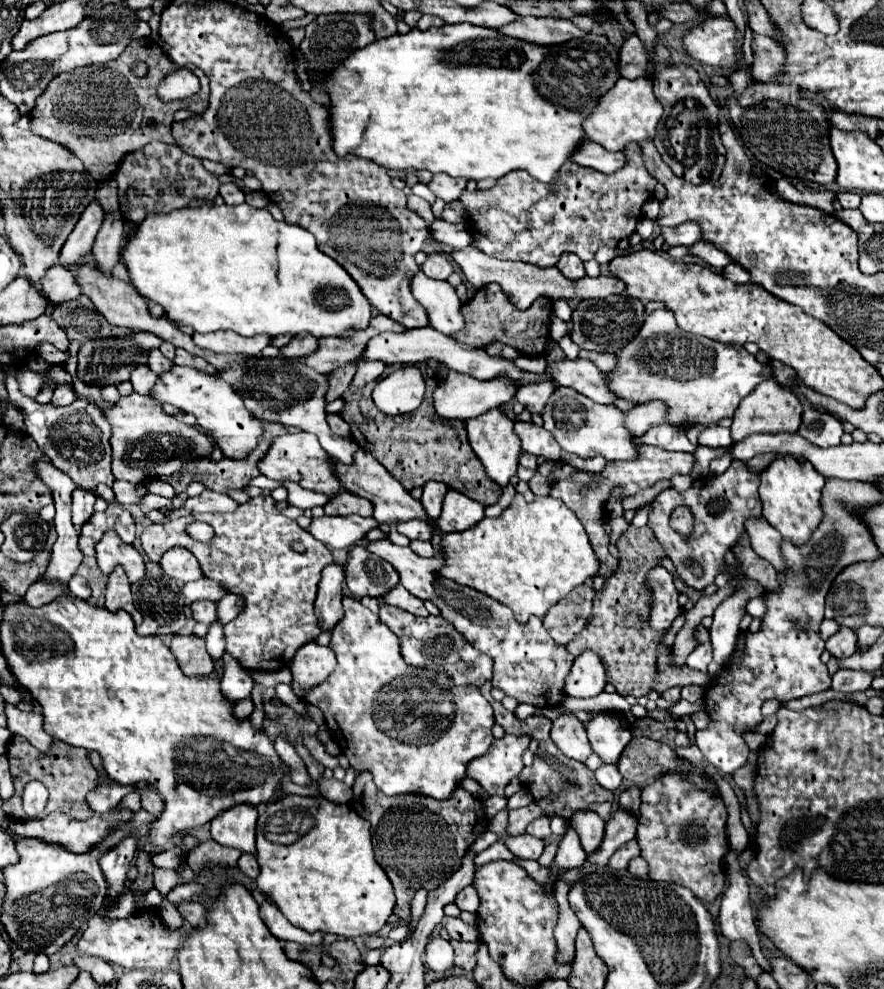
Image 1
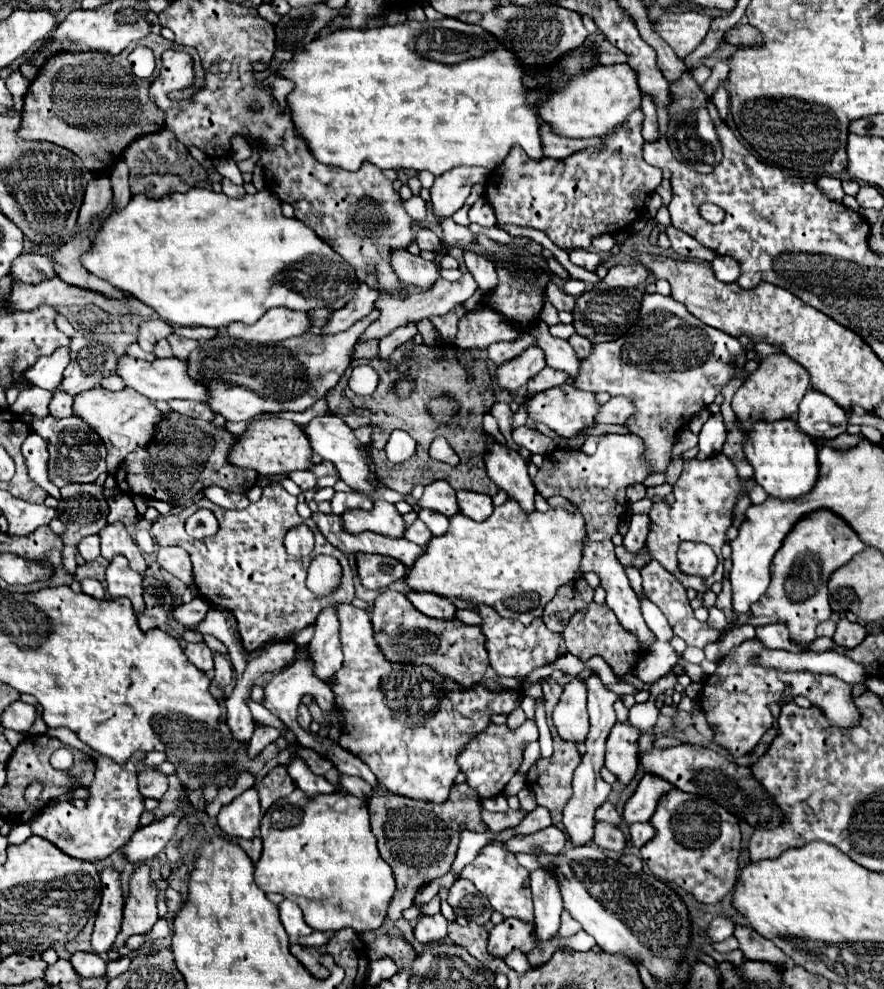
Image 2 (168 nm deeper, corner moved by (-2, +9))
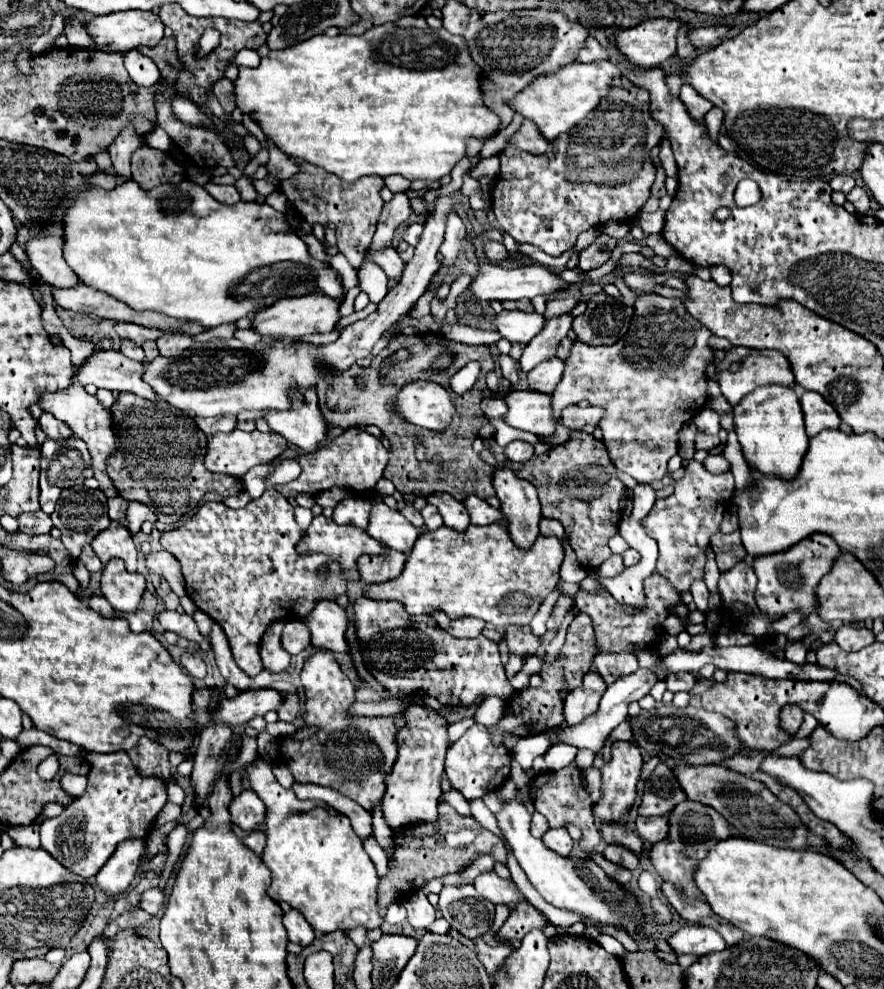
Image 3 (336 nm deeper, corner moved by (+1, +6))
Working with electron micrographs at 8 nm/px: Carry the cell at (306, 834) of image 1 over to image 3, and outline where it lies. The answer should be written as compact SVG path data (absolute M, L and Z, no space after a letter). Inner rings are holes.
M256 761L246 771L252 789L266 803L266 849L262 861L272 871L268 895L298 909L320 933L356 929L360 923L352 917L354 909L362 909L368 915L366 929L378 929L384 919L376 905L376 867L348 817L324 803L300 801L292 789L284 789L276 781L270 763Z

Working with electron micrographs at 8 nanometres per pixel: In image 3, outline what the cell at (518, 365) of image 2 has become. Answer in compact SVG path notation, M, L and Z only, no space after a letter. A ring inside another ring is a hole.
M560 315L554 319L548 319L544 329L540 331L540 337L534 337L520 357L520 369L524 373L530 373L536 365L556 357L556 351L560 347L560 341L566 337L568 329L572 325L570 315Z

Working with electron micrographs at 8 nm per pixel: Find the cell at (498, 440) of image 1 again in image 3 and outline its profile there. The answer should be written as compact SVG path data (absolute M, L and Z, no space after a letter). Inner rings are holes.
M496 469L492 477L500 509L508 519L508 531L512 541L520 547L530 547L538 537L540 501L536 487L530 481L522 481L512 469Z

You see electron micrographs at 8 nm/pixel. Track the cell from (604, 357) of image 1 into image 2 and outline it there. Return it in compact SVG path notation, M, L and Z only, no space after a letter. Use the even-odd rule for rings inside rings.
M573 334L573 336L569 338L569 342L571 342L575 354L579 354L581 360L589 356L589 352L591 352L591 342L589 342L587 338L583 338L583 336L579 336L579 334Z

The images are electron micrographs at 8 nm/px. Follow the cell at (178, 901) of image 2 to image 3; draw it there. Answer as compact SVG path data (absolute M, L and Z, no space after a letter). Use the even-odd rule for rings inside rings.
M148 889L144 891L142 899L140 899L140 907L152 915L156 915L162 907L164 907L164 901L166 901L166 895L162 889Z

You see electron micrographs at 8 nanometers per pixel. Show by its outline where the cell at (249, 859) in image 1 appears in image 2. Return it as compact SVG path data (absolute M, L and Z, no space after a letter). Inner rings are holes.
M255 837L251 840L246 840L242 838L237 839L237 843L247 854L253 862L257 862L261 856L262 851L262 840L259 837Z

